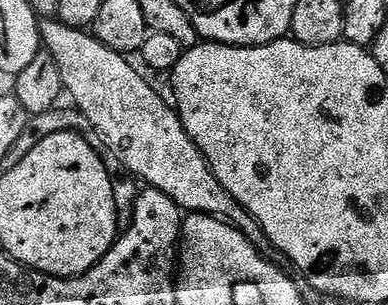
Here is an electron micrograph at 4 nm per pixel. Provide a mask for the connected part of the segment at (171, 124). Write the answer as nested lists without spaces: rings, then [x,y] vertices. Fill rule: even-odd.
[[[43,17],[39,21],[39,38],[42,46],[57,61],[61,69],[61,81],[66,98],[93,125],[93,129],[105,141],[105,145],[118,157],[120,164],[127,167],[136,180],[146,186],[165,193],[179,210],[196,215],[212,215],[235,227],[248,239],[274,267],[288,273],[295,271],[293,261],[281,253],[265,237],[265,229],[247,212],[217,181],[213,169],[209,169],[207,158],[185,133],[179,120],[179,113],[170,102],[167,103],[151,88],[138,66],[130,67],[128,56],[109,49],[94,34],[78,27],[70,27],[55,17]]]

